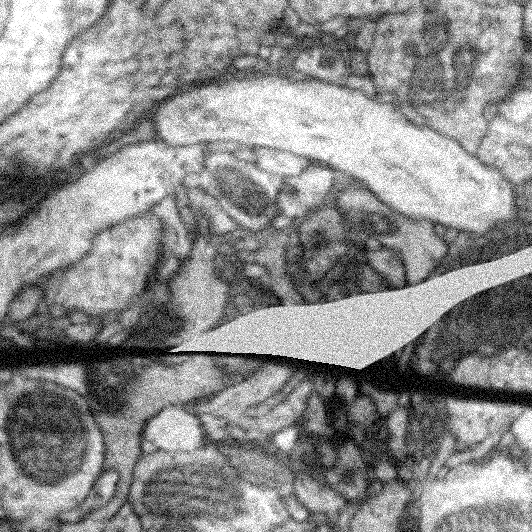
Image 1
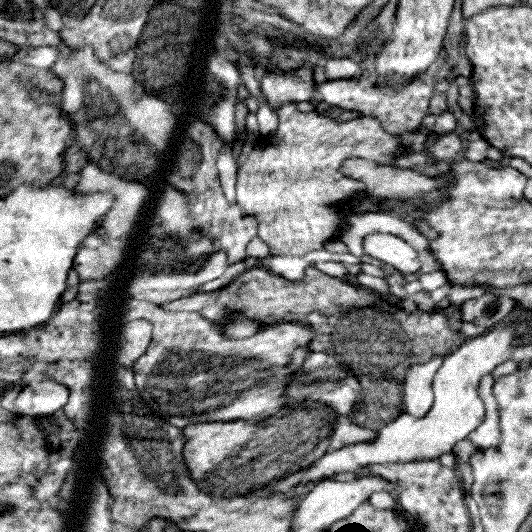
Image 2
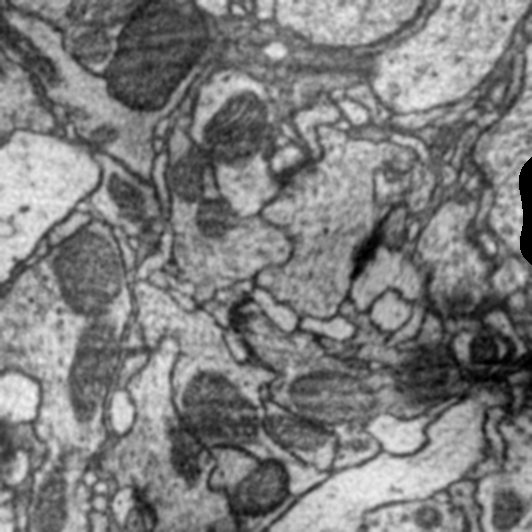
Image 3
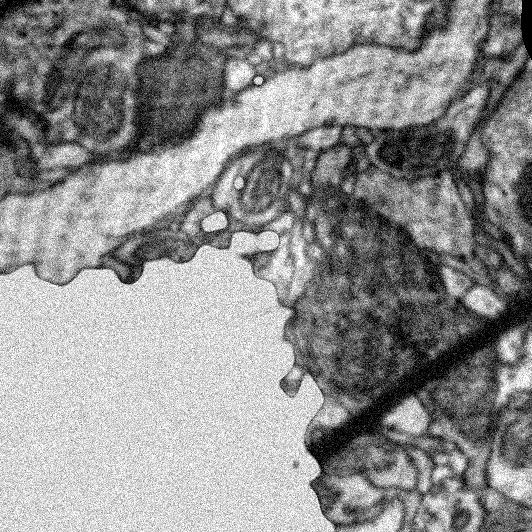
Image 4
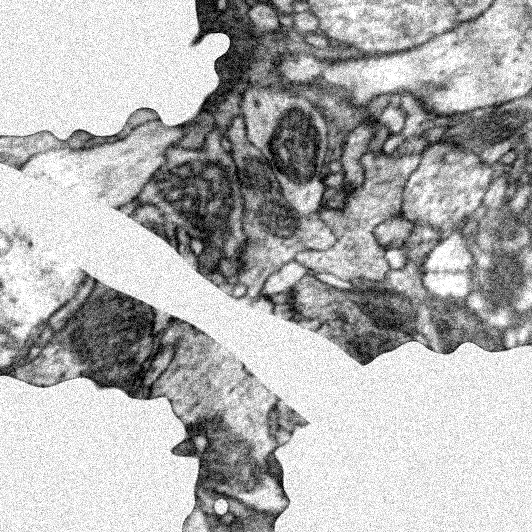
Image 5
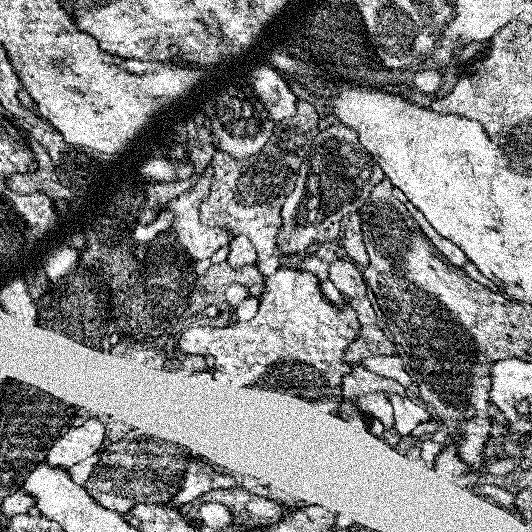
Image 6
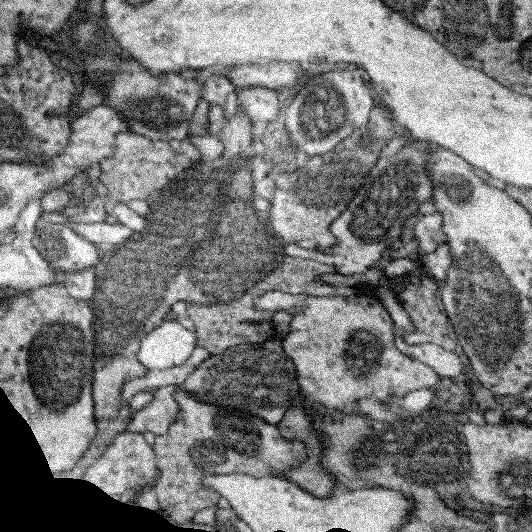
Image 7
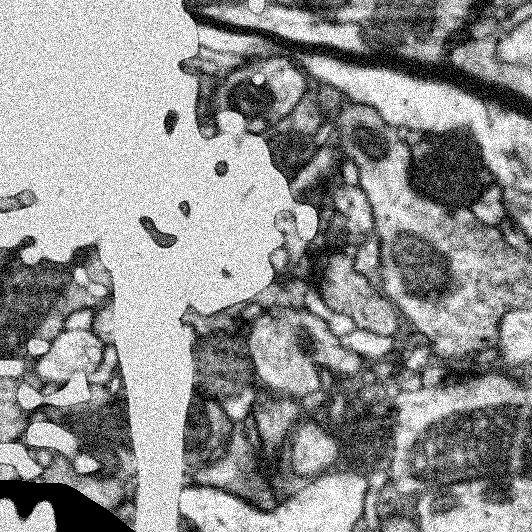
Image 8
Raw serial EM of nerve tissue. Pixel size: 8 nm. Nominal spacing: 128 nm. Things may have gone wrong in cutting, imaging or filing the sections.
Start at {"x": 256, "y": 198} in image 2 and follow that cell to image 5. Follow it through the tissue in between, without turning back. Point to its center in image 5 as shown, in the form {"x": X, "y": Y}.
{"x": 354, "y": 257}

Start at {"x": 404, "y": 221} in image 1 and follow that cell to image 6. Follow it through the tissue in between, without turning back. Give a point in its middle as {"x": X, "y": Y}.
{"x": 449, "y": 320}

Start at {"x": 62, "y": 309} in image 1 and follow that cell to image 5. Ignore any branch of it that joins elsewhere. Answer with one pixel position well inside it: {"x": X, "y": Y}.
{"x": 438, "y": 186}

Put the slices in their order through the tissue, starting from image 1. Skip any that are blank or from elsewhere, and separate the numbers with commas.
1, 8, 7, 4, 6, 5, 3, 2

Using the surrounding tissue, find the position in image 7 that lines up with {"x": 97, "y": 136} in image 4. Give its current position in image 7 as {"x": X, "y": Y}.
{"x": 465, "y": 48}

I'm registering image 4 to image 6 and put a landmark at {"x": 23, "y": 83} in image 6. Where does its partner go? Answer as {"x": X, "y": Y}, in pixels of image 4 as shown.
{"x": 487, "y": 48}

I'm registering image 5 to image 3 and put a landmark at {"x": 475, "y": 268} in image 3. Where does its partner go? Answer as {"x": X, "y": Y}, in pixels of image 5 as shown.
{"x": 526, "y": 272}

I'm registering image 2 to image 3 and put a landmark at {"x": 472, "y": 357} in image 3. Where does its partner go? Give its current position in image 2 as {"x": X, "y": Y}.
{"x": 479, "y": 313}

